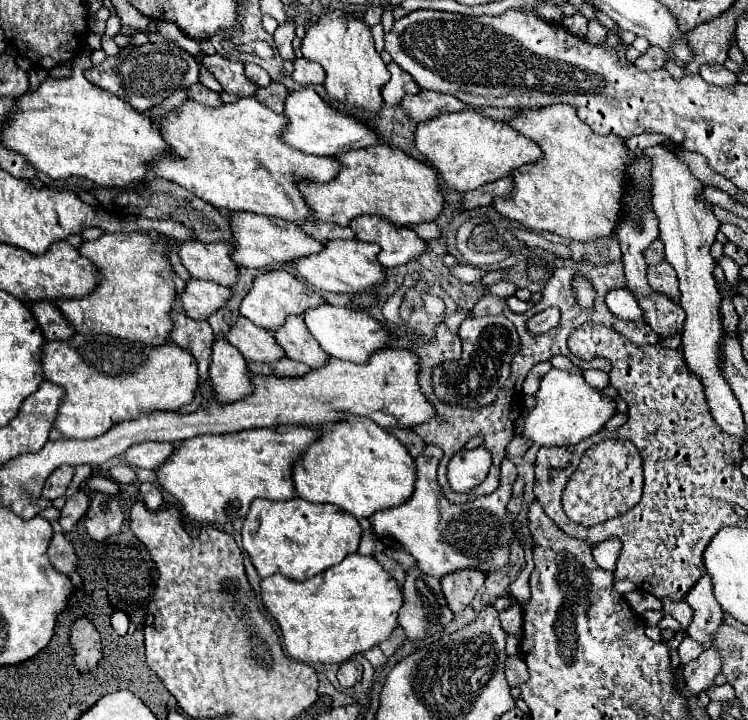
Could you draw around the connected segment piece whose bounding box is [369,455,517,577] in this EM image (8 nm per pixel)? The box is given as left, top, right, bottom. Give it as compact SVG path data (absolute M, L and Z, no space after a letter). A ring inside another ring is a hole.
M421 455L415 459L415 467L417 467L417 479L415 479L413 495L405 503L401 503L397 507L389 507L385 511L377 511L369 517L371 529L375 531L377 539L381 539L389 549L397 549L397 551L405 551L405 553L413 555L417 561L417 567L423 573L433 575L433 577L441 577L441 575L447 575L449 571L457 571L457 569L465 569L465 567L477 567L477 569L489 573L493 569L505 565L507 563L507 547L511 543L513 533L517 531L515 519L511 519L507 513L507 501L511 497L511 489L517 479L515 465L509 459L505 459L501 463L499 487L491 495L483 495L483 497L479 497L471 503L463 503L463 505L453 505L441 495L441 487L437 483L437 459Z

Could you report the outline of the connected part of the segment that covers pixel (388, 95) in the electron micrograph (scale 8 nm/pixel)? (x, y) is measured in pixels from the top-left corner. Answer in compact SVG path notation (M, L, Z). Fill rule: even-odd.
M391 63L387 69L391 73L391 79L381 91L383 91L385 105L395 107L407 93L417 93L419 87L417 87L417 83L413 83L413 79L409 79L409 73L401 71L401 67L397 67L395 63Z

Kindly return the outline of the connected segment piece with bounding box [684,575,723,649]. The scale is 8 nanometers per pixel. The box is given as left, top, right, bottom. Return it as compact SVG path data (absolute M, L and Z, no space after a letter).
M703 575L689 589L684 601L694 610L693 621L687 627L687 633L707 649L709 647L709 631L713 631L713 627L717 627L723 619L721 605L719 605L713 591L711 591L709 575Z

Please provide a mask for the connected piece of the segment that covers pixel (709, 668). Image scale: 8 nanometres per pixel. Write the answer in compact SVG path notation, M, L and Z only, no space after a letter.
M713 649L703 651L695 661L689 661L683 667L683 681L689 695L699 695L701 691L713 685L715 675L721 671L721 659Z

